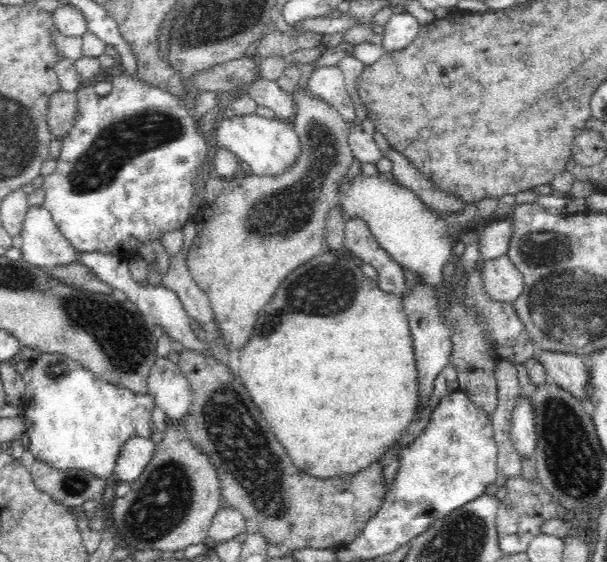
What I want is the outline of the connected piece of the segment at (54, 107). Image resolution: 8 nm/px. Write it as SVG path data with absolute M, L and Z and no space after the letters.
M60 90L50 98L48 104L48 125L53 138L63 139L73 128L77 116L77 93Z

